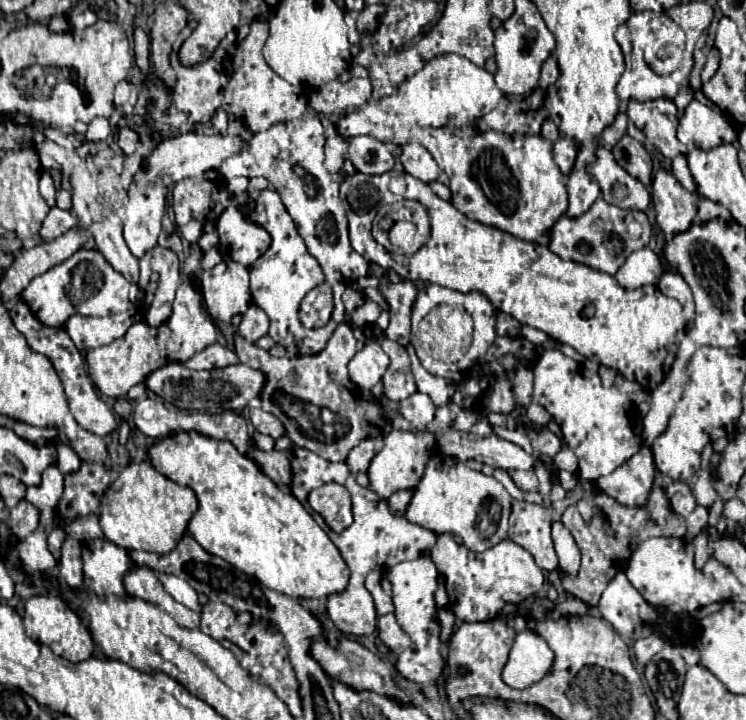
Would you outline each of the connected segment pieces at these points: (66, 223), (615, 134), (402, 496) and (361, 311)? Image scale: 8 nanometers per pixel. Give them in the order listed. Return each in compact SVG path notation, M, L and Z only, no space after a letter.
M54 206L54 208L48 212L48 216L46 216L44 224L42 224L40 236L42 236L44 240L54 240L54 238L62 236L64 232L68 232L70 228L74 228L76 224L78 224L78 220L72 216L70 210L60 210L58 206Z
M619 113L612 126L604 130L604 142L606 142L608 146L614 146L614 144L616 144L616 142L625 134L627 125L628 120L625 113Z
M400 490L400 492L396 492L388 502L390 502L390 508L394 510L394 512L398 512L398 514L402 514L404 510L406 510L406 506L410 504L410 490Z
M366 300L352 316L350 316L350 324L352 326L362 326L362 324L374 324L380 316L380 308L372 302L372 300Z

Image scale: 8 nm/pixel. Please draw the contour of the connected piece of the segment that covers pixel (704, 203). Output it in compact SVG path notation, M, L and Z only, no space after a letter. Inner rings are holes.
M700 198L698 200L698 220L708 222L708 220L714 220L714 218L730 220L730 212L722 204L716 204L708 198Z

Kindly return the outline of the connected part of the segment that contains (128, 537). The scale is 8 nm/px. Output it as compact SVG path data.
M150 462L128 464L120 478L102 494L100 528L104 538L124 550L146 550L168 554L188 532L190 518L198 510L196 494L166 476L158 474Z

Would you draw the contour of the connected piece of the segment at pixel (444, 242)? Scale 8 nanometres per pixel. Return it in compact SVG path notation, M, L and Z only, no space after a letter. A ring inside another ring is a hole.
M356 172L352 176L334 174L334 178L340 184L340 194L346 196L344 202L350 202L350 204L346 204L346 212L348 212L352 248L358 254L362 254L366 260L370 260L382 268L394 270L402 280L438 284L438 286L452 288L458 292L478 290L488 296L488 300L492 302L492 306L496 310L502 310L504 314L512 316L518 324L538 328L544 334L548 334L552 340L568 344L580 356L594 360L602 366L610 366L638 382L646 382L646 386L650 386L650 388L656 384L656 380L664 372L664 368L668 368L672 364L674 350L678 346L678 340L680 340L682 328L684 328L682 306L676 300L664 296L656 286L644 286L644 292L640 288L626 290L610 274L596 272L586 264L562 260L544 244L518 240L494 226L486 226L476 220L470 220L462 212L458 212L450 202L438 198L430 190L428 184L424 184L412 176L410 176L410 190L408 190L408 182L406 182L406 190L404 190L404 186L400 186L400 174L396 174L396 172L388 172L382 176L364 176L360 172ZM394 198L414 198L416 202L422 202L422 206L426 208L426 212L430 216L430 238L426 238L426 242L412 256L386 250L370 234L372 226L376 224L374 214L376 214L378 202L392 202ZM590 304L594 306L594 314L586 316L584 310ZM660 348L666 350L662 356L658 354Z

